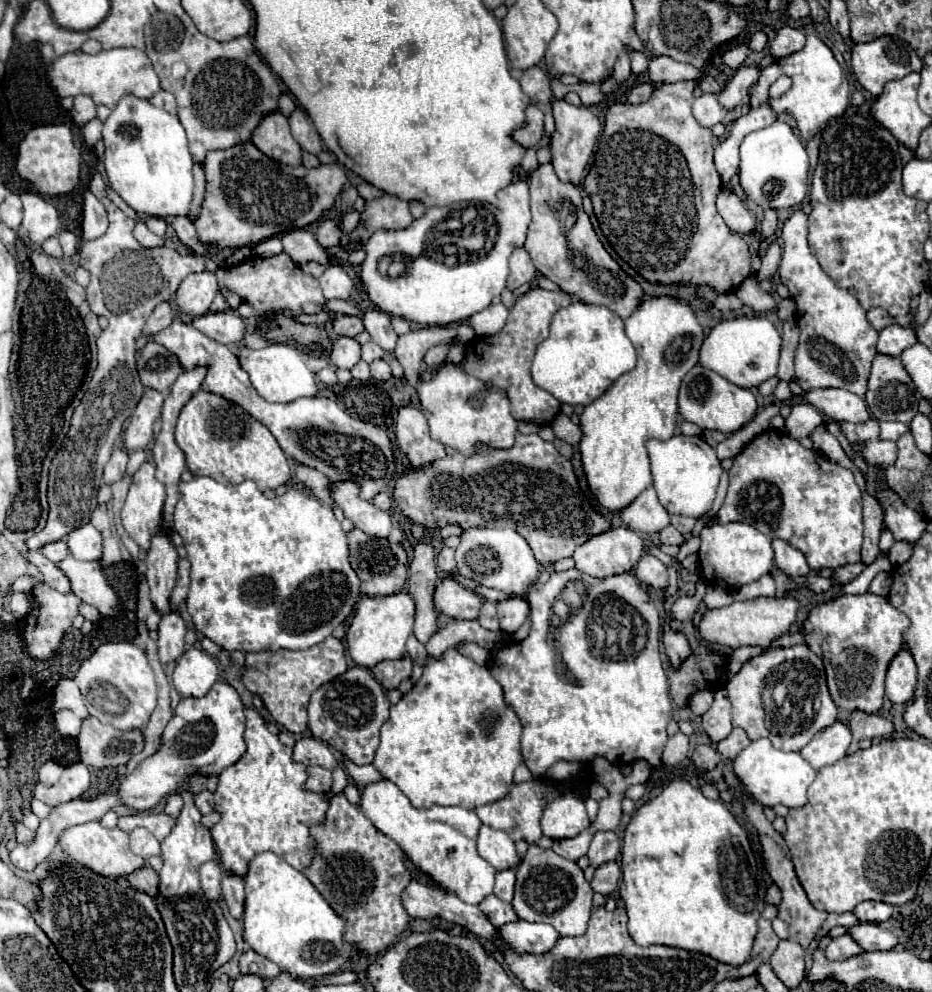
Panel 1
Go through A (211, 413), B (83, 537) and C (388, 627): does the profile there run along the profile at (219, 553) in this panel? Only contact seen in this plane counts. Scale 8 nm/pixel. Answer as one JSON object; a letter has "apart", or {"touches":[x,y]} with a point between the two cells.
{"A":{"touches":[232,483]},"B":"apart","C":{"touches":[354,608]}}

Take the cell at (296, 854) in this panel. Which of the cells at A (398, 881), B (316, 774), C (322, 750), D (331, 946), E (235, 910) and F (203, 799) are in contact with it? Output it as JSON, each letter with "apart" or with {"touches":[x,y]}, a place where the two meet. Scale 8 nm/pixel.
{"A":{"touches":[314,836]},"B":{"touches":[311,789]},"C":{"touches":[297,761]},"D":{"touches":[276,855]},"E":{"touches":[234,873]},"F":{"touches":[213,801]}}

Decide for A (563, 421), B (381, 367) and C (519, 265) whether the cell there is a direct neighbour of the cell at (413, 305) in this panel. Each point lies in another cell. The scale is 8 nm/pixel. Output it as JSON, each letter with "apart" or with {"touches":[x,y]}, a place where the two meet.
{"A":"apart","B":"apart","C":{"touches":[509,265]}}

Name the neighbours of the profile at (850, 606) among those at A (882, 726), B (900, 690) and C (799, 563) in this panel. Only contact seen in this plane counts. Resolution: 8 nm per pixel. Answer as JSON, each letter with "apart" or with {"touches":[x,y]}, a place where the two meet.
{"A":{"touches":[863,711]},"B":{"touches":[886,672]},"C":"apart"}

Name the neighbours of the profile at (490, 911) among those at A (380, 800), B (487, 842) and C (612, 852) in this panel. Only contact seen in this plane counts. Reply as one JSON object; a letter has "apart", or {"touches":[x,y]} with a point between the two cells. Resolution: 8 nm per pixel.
{"A":{"touches":[484,898]},"B":"apart","C":"apart"}

